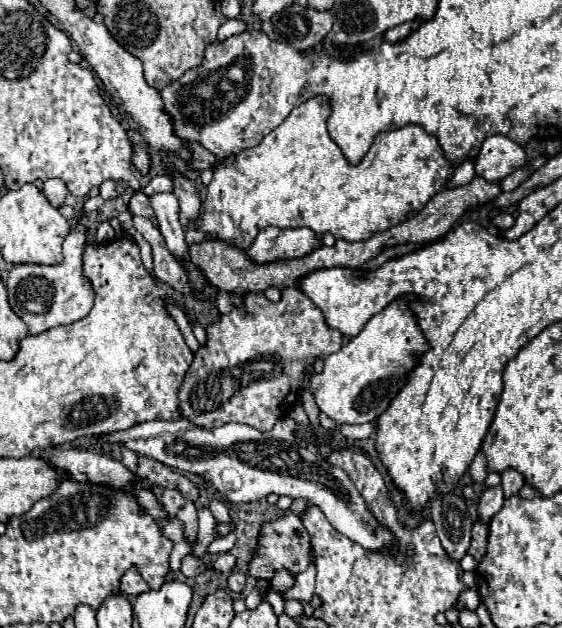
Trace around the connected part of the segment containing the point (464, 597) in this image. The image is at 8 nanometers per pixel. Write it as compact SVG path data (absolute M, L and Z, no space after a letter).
M464 590L460 596L458 596L458 600L454 602L454 610L456 612L460 612L460 610L476 610L478 606L482 604L482 600L480 600L480 594L478 594L478 590Z

